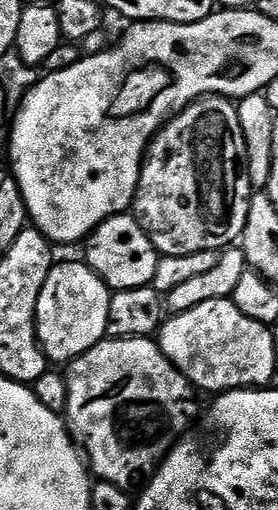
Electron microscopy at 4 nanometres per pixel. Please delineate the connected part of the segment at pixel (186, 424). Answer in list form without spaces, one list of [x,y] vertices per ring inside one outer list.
[[[105,338],[102,342],[97,343],[92,349],[88,349],[88,353],[84,353],[79,359],[73,359],[68,364],[68,370],[65,372],[66,384],[68,385],[68,405],[64,412],[65,418],[68,420],[71,435],[80,444],[81,450],[84,452],[85,458],[88,460],[88,467],[91,472],[101,482],[111,483],[120,488],[120,490],[130,493],[133,487],[141,488],[143,485],[149,484],[154,478],[154,474],[158,472],[158,467],[166,460],[166,455],[173,449],[179,438],[191,430],[195,426],[196,420],[199,418],[198,399],[194,384],[189,383],[181,373],[172,365],[172,361],[168,361],[168,357],[163,353],[161,347],[153,338],[145,339],[112,339]]]

